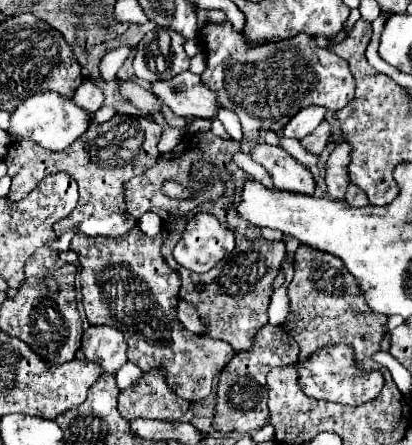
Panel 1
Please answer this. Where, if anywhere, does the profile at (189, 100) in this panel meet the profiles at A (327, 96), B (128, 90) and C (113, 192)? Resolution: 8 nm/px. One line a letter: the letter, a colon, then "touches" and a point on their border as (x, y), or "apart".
A: touches (211, 89)
B: touches (157, 97)
C: apart

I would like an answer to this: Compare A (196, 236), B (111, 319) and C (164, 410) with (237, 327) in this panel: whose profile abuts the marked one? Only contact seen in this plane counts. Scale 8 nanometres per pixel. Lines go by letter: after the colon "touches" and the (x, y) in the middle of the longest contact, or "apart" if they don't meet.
A: touches (195, 272)
B: touches (169, 265)
C: apart

